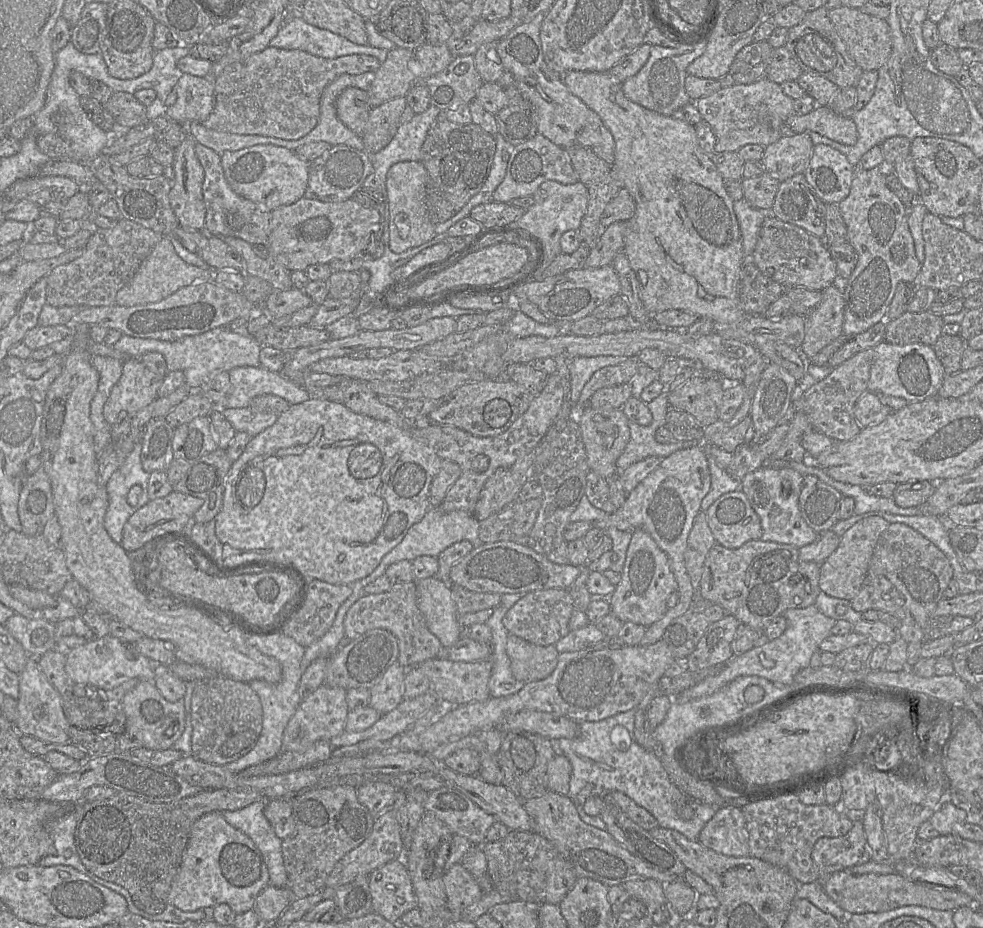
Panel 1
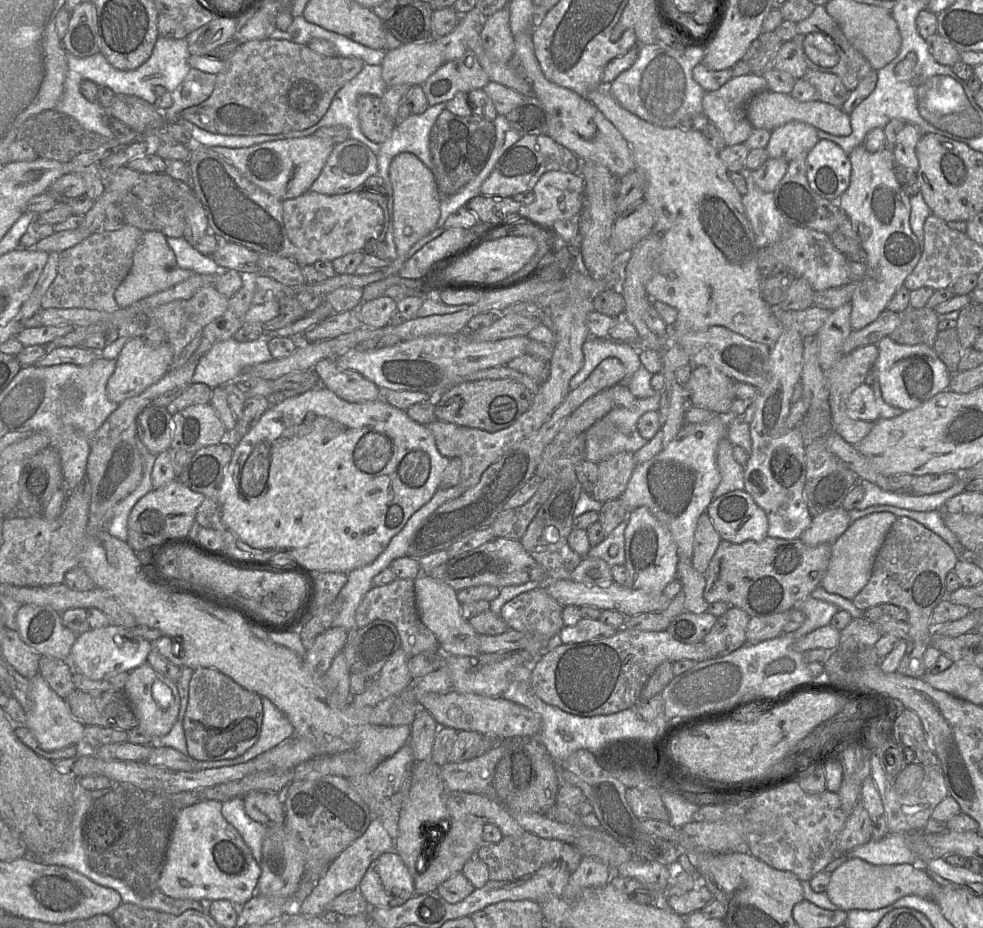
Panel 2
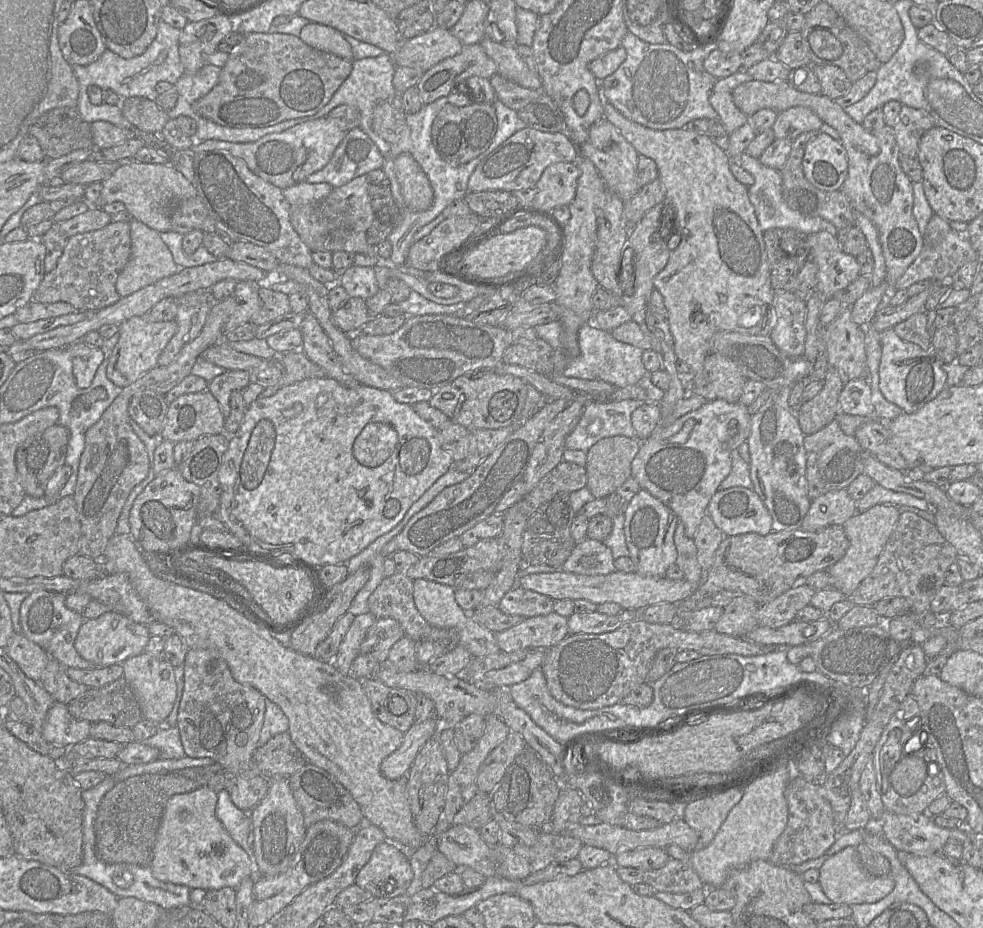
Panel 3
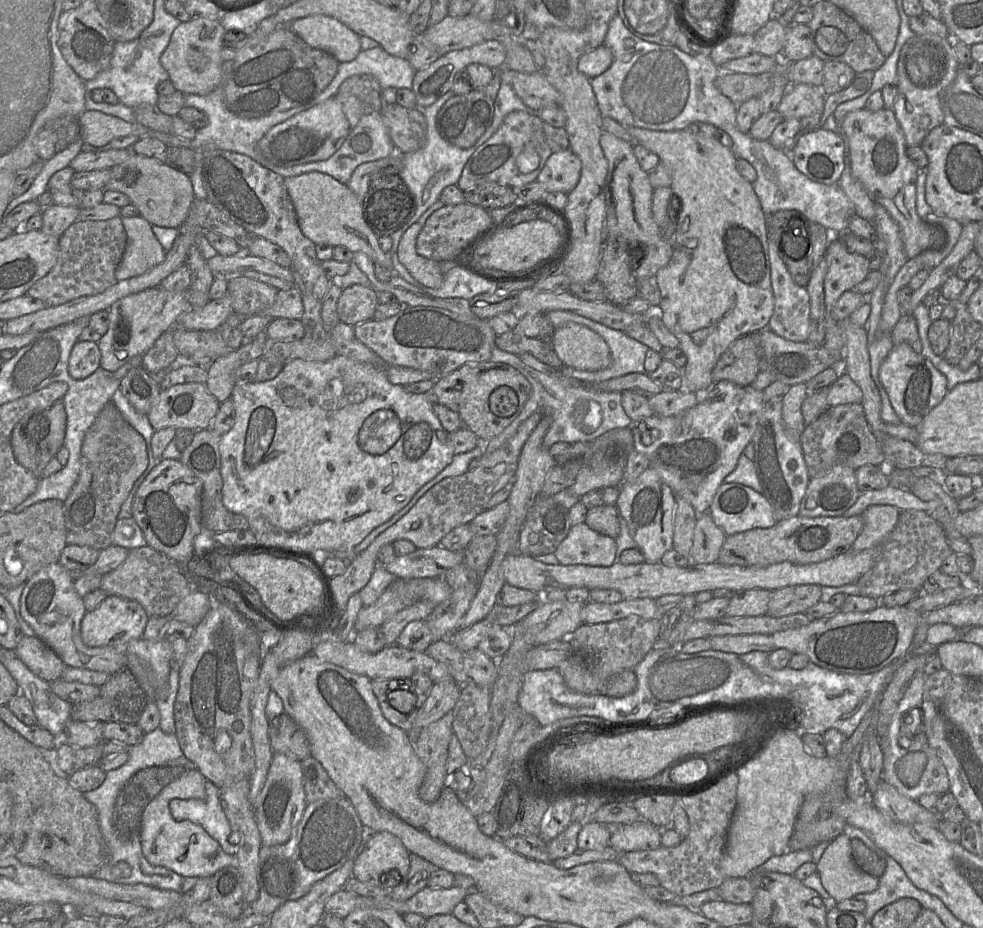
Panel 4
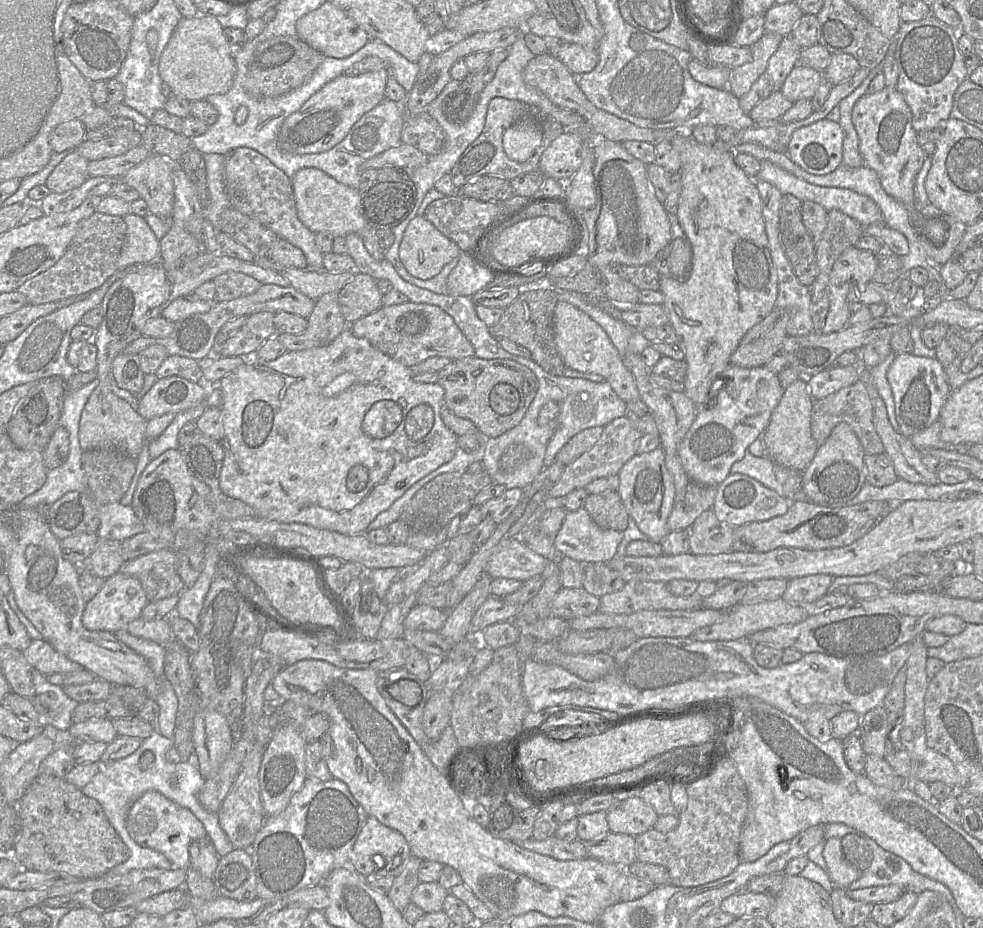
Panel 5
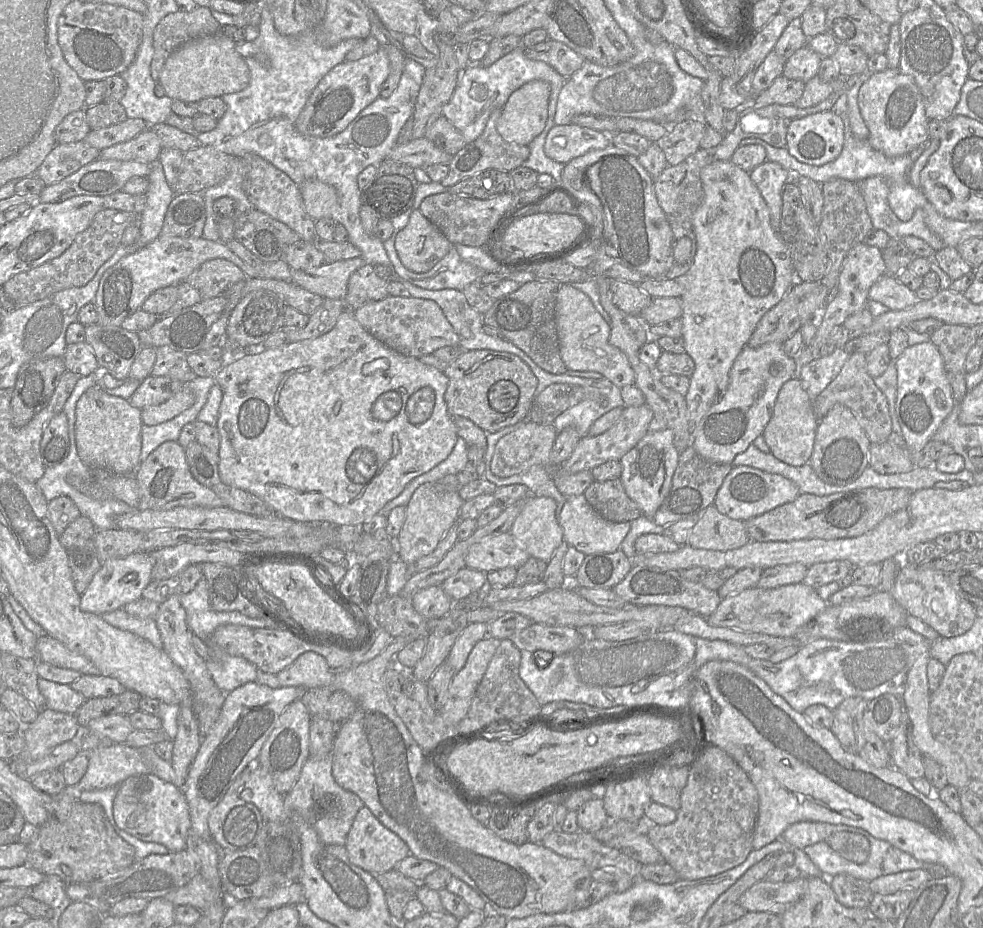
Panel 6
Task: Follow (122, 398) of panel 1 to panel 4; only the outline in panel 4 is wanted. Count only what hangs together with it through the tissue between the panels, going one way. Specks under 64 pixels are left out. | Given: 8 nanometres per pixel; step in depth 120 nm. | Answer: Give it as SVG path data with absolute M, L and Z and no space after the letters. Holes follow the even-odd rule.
M160 286L117 300L107 310L108 330L97 342L101 352L100 367L115 372L132 358L143 356L162 334L178 327L179 318L191 308L188 290L172 292Z

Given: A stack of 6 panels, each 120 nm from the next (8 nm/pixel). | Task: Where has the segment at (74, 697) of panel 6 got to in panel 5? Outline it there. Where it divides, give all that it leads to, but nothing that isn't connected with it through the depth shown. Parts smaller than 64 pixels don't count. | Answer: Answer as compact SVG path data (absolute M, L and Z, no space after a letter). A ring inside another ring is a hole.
M36 669L32 672L34 695L31 701L39 714L42 725L52 725L68 730L72 725L72 712L79 704L69 698L61 686L54 685Z

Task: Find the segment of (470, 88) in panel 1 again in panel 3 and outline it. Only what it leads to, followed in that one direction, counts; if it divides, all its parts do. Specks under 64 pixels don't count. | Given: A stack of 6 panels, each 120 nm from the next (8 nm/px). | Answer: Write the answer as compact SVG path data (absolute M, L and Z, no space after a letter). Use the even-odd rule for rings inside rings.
M480 43L463 46L461 52L427 70L416 88L424 105L448 97L455 86L472 76L490 79L497 73L494 61Z

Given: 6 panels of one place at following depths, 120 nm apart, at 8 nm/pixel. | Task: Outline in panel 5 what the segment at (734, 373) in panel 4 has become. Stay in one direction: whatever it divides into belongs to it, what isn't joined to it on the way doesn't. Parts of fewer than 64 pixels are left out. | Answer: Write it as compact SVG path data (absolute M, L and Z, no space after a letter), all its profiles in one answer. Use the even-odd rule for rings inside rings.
M774 308L760 323L754 325L741 339L730 357L729 365L756 368L766 363L782 348L787 337L790 312Z

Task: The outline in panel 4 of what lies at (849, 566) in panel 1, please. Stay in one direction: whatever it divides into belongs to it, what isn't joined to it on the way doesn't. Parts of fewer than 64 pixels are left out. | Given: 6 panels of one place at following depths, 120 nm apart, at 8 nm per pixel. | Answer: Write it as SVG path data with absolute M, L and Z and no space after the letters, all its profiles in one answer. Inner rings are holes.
M872 505L861 514L863 529L849 550L862 551L877 545L884 545L895 528L900 510L892 505Z

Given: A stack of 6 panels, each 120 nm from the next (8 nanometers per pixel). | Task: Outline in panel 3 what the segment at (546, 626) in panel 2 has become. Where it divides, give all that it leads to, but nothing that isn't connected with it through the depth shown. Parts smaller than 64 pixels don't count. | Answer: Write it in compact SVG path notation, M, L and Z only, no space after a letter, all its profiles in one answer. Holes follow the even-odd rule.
M513 587L498 603L505 614L519 615L523 618L544 616L554 611L554 600L546 595L522 587Z

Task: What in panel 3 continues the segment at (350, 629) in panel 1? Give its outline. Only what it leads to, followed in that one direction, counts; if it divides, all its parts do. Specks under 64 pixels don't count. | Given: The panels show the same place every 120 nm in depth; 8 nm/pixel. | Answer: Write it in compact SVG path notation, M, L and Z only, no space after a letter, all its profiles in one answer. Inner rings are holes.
M405 573L384 578L368 599L368 610L377 619L393 618L404 629L405 635L419 643L432 626L418 611L413 597L414 582Z

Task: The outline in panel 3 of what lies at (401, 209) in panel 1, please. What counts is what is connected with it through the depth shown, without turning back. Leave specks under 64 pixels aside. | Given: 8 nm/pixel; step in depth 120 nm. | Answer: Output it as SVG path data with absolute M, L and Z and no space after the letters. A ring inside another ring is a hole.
M402 153L394 160L395 172L400 183L404 207L411 211L428 210L434 202L430 181L410 153Z

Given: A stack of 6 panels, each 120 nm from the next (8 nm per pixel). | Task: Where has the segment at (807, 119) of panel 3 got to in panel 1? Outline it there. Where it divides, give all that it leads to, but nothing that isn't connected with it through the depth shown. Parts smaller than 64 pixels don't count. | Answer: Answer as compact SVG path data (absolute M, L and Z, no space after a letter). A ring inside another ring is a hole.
M808 132L787 135L768 145L761 161L766 172L783 182L796 174L804 174L813 148Z

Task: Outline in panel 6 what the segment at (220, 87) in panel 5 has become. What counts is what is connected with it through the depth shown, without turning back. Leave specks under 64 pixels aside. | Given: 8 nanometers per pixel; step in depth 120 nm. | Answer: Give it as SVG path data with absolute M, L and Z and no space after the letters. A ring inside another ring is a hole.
M221 29L213 35L187 41L174 50L165 61L158 80L159 84L163 86L166 95L173 100L196 103L204 98L221 97L225 94L241 91L246 88L249 81L250 71L245 58L237 52L235 42L224 35Z

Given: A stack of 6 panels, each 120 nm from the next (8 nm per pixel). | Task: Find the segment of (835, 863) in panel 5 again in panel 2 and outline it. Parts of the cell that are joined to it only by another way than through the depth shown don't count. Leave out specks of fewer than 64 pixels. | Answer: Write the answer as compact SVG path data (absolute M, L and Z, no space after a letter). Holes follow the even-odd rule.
M860 858L844 862L831 873L826 889L830 901L839 909L876 910L891 905L898 899L916 895L936 902L941 886L934 882L919 864L874 865Z

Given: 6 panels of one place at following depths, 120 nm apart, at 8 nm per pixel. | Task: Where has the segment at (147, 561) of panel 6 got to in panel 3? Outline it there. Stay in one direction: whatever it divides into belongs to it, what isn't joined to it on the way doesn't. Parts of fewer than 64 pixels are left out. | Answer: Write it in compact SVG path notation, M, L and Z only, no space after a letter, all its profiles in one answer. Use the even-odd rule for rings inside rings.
M109 610L96 619L84 620L74 647L82 658L93 663L95 667L107 667L122 664L128 658L143 653L150 637L148 625L136 623L118 612Z

